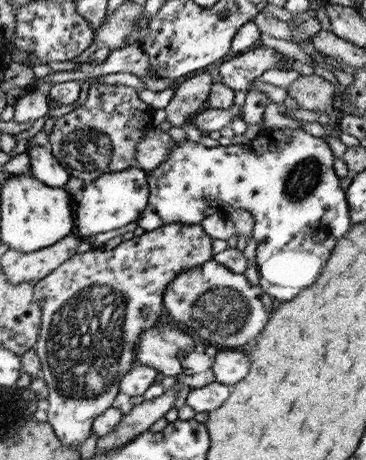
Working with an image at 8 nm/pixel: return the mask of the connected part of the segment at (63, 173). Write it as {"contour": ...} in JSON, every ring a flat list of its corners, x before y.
{"contour":[[33,145,25,150,30,158,30,169,35,178,51,188,63,188,69,181,69,172,57,161,57,158,43,147]]}

